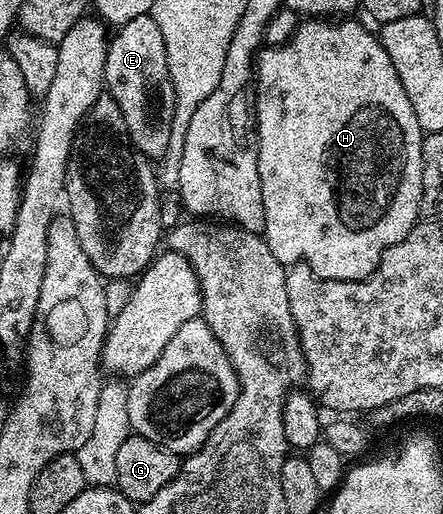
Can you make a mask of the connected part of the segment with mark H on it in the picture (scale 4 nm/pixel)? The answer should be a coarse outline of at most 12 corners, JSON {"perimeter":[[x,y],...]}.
{"perimeter":[[308,18],[254,61],[270,254],[364,280],[421,219],[379,35]]}

